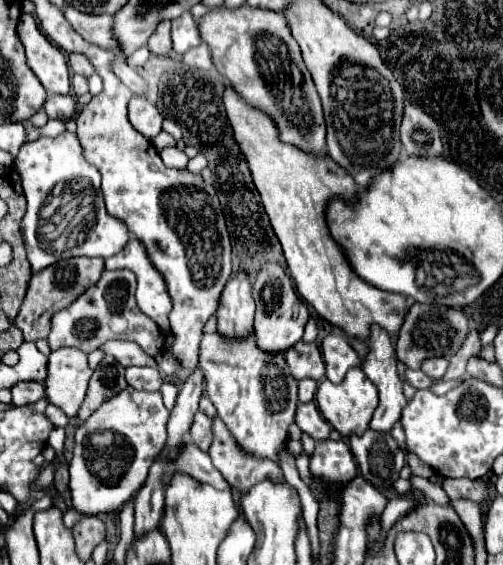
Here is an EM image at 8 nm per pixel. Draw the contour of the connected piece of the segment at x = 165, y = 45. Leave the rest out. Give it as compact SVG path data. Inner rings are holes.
M164 20L158 24L158 30L148 38L148 48L152 54L166 56L172 52L172 40L170 40L170 20Z

